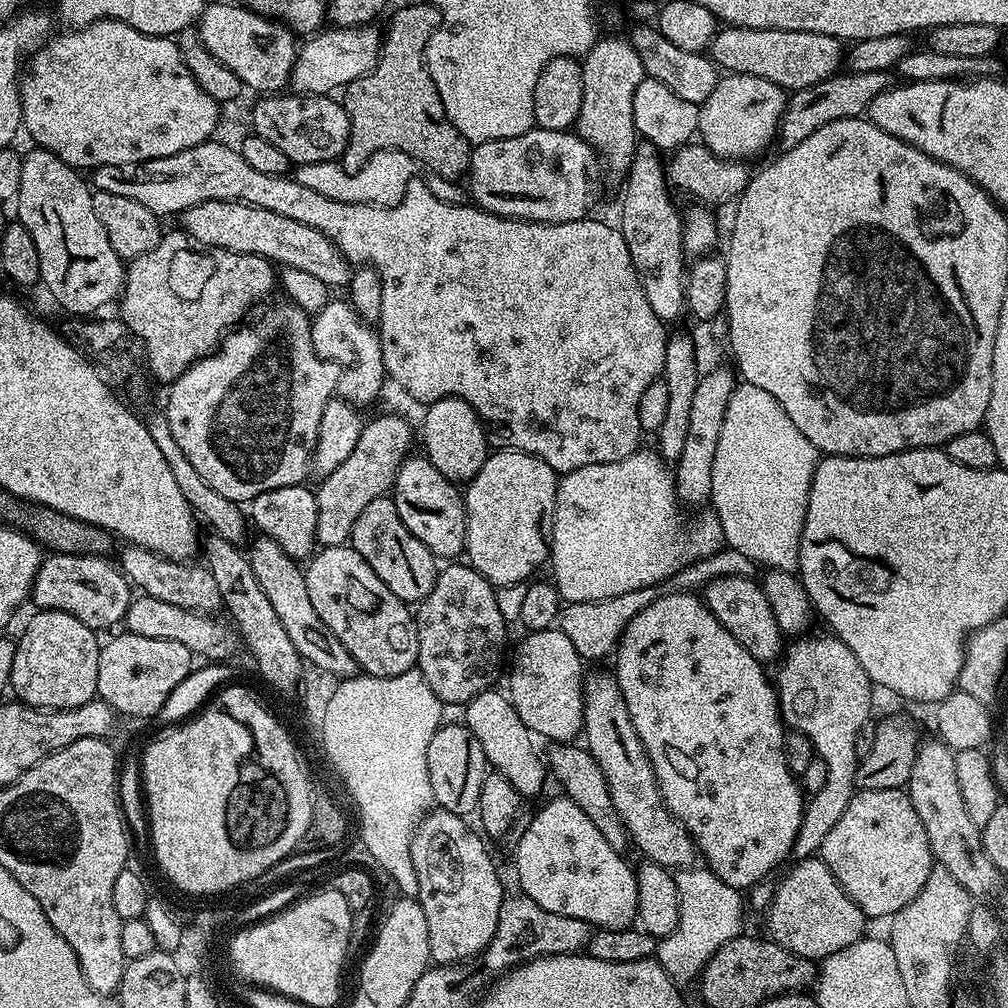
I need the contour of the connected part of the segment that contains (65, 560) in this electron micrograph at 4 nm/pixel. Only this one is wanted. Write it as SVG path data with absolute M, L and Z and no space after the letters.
M57 552L49 555L40 565L40 573L36 575L36 582L32 585L31 603L36 603L35 607L40 610L74 614L74 618L78 618L78 622L90 626L93 630L112 628L119 620L121 623L127 617L128 607L132 605L134 588L128 577L120 571L113 561L111 564L110 561L104 559L108 558L100 554L81 554L78 552Z

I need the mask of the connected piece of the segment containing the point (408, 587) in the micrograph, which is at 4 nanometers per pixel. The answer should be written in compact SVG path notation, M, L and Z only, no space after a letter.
M391 495L374 498L374 502L370 502L362 514L358 514L350 546L362 554L370 570L374 570L374 574L378 574L378 578L382 578L382 582L386 582L392 593L405 604L419 605L421 600L428 597L430 590L434 590L438 575L437 557L433 556L429 548L422 546L422 542L418 542L410 530L406 530L402 518L398 518L396 503Z

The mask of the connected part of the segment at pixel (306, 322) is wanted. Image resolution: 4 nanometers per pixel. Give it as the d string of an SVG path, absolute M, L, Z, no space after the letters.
M293 302L285 303L276 305L265 303L263 305L265 308L256 317L253 315L247 322L241 323L235 330L229 331L221 339L220 346L215 352L211 352L201 360L194 361L179 378L171 381L169 388L172 389L169 390L168 398L166 397L166 403L163 405L166 418L169 419L170 431L174 434L179 449L185 454L191 466L194 466L205 483L209 484L218 494L222 494L222 497L232 501L251 502L258 494L262 494L266 490L304 484L307 481L307 476L310 476L312 454L316 450L316 439L322 422L322 414L328 403L334 399L336 392L340 370L330 361L323 360L314 350L312 321L309 313L304 312L299 305Z

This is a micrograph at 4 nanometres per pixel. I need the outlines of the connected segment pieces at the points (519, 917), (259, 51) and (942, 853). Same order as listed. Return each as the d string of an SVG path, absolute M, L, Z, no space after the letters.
M523 894L509 895L505 899L498 914L498 926L494 930L494 938L488 944L487 950L482 953L484 968L490 975L499 977L509 970L526 963L528 960L536 960L539 956L571 956L585 951L592 943L593 925L585 920L563 916L557 912L542 910L530 897Z
M209 3L198 21L200 41L206 50L230 66L230 70L234 70L234 74L238 74L244 83L245 89L252 91L253 88L260 92L256 94L283 93L289 87L296 66L298 40L292 37L295 36L293 29L272 20L240 4Z
M931 738L919 745L910 766L910 778L906 785L911 811L920 819L928 848L938 862L973 898L988 896L996 888L998 869L986 858L980 847L981 829L970 818L966 802L962 802L962 790L958 786L956 753L939 738Z

